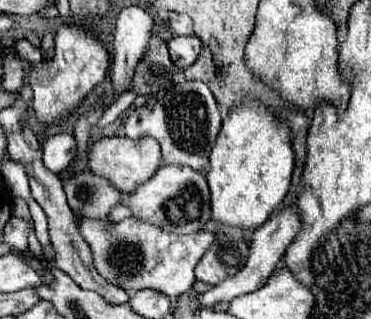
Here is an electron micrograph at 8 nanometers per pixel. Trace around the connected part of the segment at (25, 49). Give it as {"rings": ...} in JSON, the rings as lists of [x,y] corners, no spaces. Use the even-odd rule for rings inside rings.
{"rings":[[[22,39],[18,41],[16,46],[19,56],[30,63],[38,63],[41,61],[41,53],[38,48],[34,47],[28,40]]]}

